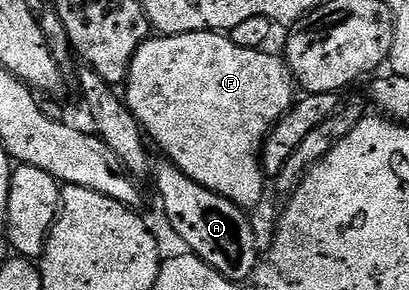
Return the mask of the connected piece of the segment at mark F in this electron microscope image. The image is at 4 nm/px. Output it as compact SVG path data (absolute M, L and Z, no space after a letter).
M195 31L194 33L182 33L181 35L165 35L163 37L149 37L145 43L141 43L140 48L134 53L128 69L126 86L122 91L123 98L129 110L132 111L133 117L137 119L143 128L143 134L149 140L153 139L158 146L164 150L163 154L190 181L234 201L238 206L245 209L252 209L252 206L259 201L264 195L264 182L266 176L262 166L262 148L267 140L268 134L272 131L272 126L291 109L294 102L292 87L294 91L294 80L292 73L288 69L288 64L279 54L271 55L267 49L256 50L254 48L242 48L236 45L227 34L218 31Z

